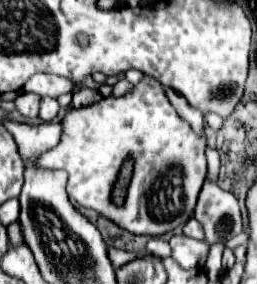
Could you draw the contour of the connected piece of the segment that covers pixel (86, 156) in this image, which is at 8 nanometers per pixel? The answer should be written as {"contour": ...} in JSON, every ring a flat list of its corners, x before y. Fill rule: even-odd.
{"contour":[[144,74,142,80,126,96,102,98,92,106,72,110,62,118,62,124,64,124,64,136,60,144,40,154,38,166,44,170,48,168,48,170,68,172,66,192,72,202,98,212,102,218,112,220,116,226,120,226,126,232,148,234,148,236,162,236,166,232,172,232,174,228,184,226,194,216,198,194,202,190,206,176,206,154,204,154,206,138,198,136,192,130,192,126,176,114,174,106,168,102,164,94,164,88,154,78],[126,156,134,156,134,174,124,204,114,206,110,202,110,190,116,182,120,164,124,162]]}

